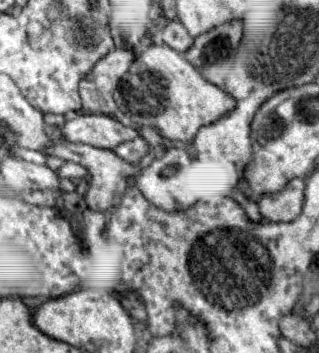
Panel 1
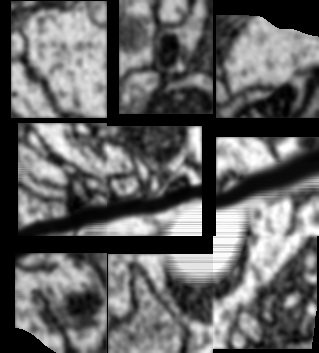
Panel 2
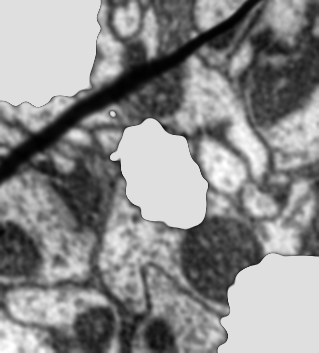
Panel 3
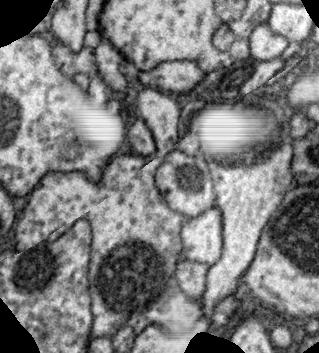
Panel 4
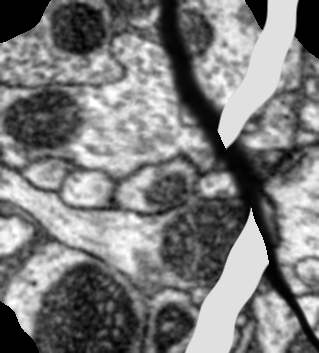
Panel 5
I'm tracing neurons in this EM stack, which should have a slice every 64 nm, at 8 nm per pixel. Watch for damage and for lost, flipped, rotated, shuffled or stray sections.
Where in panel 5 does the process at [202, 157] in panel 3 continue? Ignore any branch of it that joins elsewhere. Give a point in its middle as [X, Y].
[87, 189]

